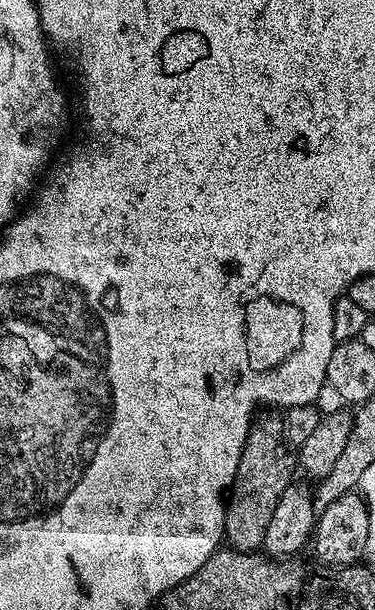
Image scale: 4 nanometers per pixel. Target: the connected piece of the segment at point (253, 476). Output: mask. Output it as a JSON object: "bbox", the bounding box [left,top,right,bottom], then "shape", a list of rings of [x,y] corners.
{"bbox":[223,413,297,552],"shape":[[[267,413],[264,419],[256,418],[247,434],[235,480],[231,483],[230,492],[225,499],[227,512],[223,534],[228,548],[254,552],[262,548],[265,532],[269,529],[269,520],[273,517],[273,509],[277,509],[281,493],[285,493],[285,489],[292,486],[291,474],[294,471],[297,471],[297,459],[285,442],[282,418],[275,416],[275,413]]]}

